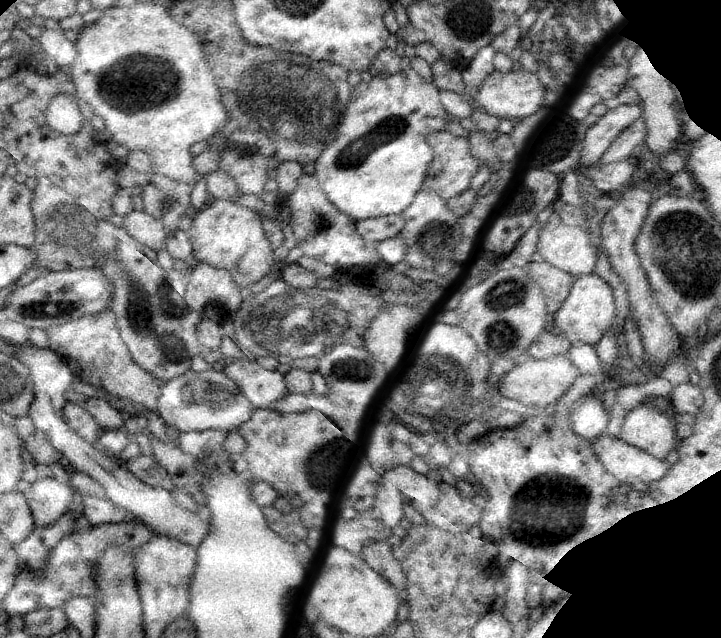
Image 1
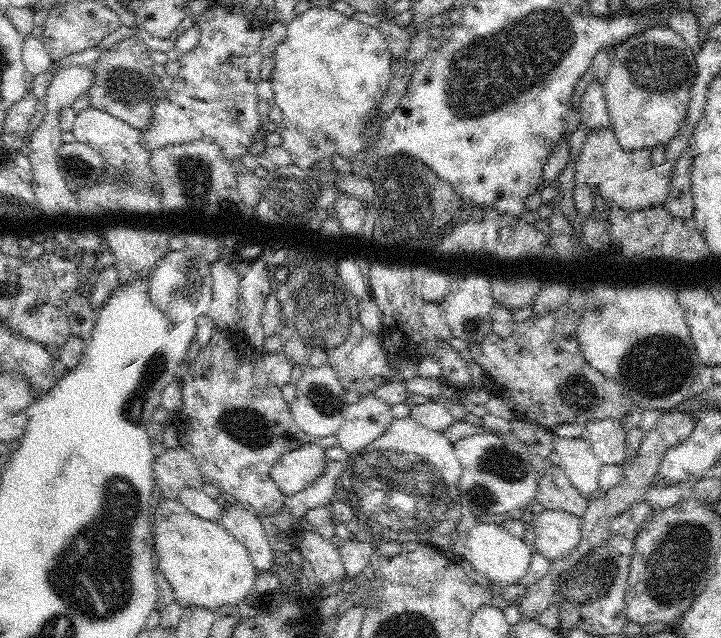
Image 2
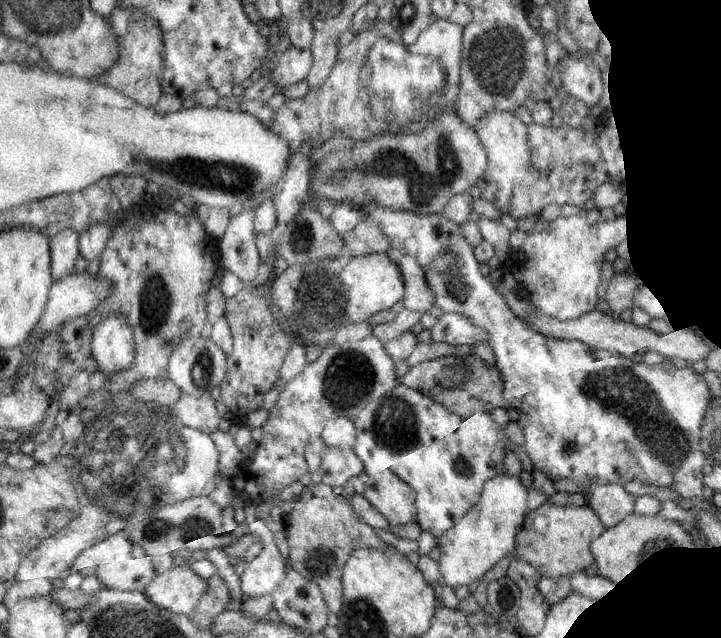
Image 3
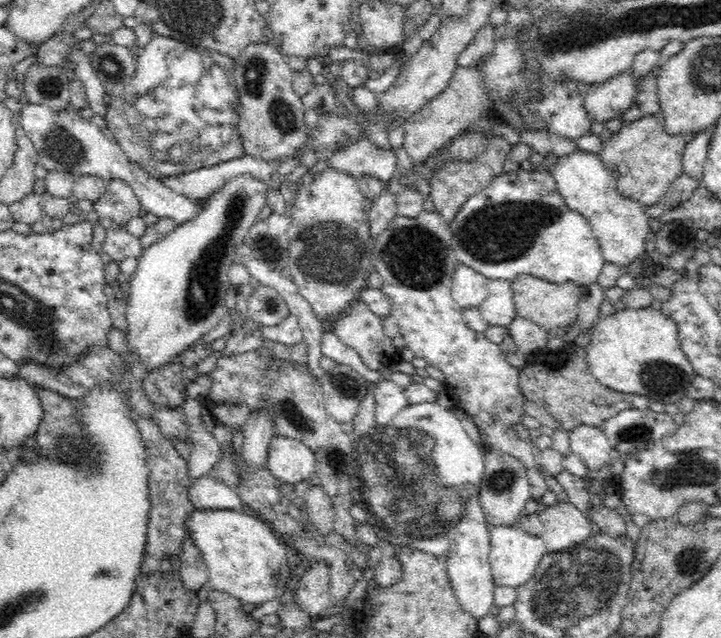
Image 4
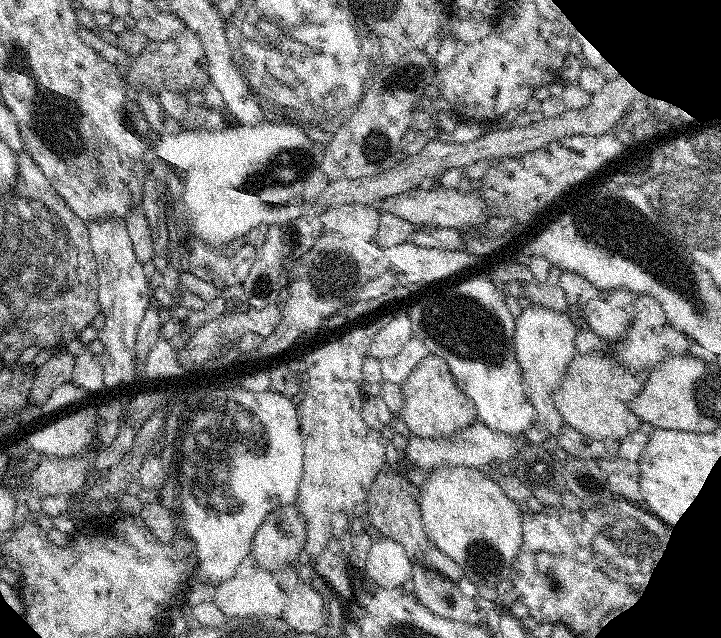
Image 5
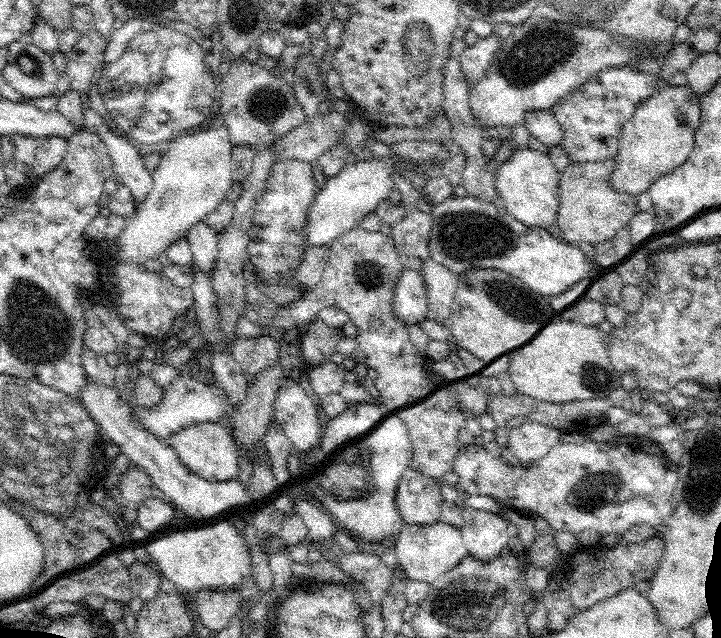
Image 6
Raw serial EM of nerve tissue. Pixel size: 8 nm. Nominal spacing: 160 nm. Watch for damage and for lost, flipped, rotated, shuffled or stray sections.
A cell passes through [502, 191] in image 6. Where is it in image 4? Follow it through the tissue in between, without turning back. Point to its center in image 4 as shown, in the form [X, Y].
[621, 227]

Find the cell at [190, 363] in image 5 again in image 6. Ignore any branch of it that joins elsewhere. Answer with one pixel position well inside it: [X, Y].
[363, 268]

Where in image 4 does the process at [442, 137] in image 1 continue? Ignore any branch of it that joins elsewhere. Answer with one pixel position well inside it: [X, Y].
[553, 307]

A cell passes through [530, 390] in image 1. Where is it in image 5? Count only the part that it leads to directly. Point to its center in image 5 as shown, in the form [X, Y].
[253, 591]

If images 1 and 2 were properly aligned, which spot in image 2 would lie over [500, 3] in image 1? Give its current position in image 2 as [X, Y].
[683, 232]

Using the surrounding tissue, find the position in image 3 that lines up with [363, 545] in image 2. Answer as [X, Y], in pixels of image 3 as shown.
[65, 446]

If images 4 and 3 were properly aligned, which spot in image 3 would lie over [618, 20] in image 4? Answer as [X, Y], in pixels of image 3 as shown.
[667, 459]

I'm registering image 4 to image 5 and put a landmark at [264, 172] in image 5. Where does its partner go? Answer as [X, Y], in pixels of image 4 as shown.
[229, 211]

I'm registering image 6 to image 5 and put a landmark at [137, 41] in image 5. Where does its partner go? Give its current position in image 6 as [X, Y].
[44, 184]

